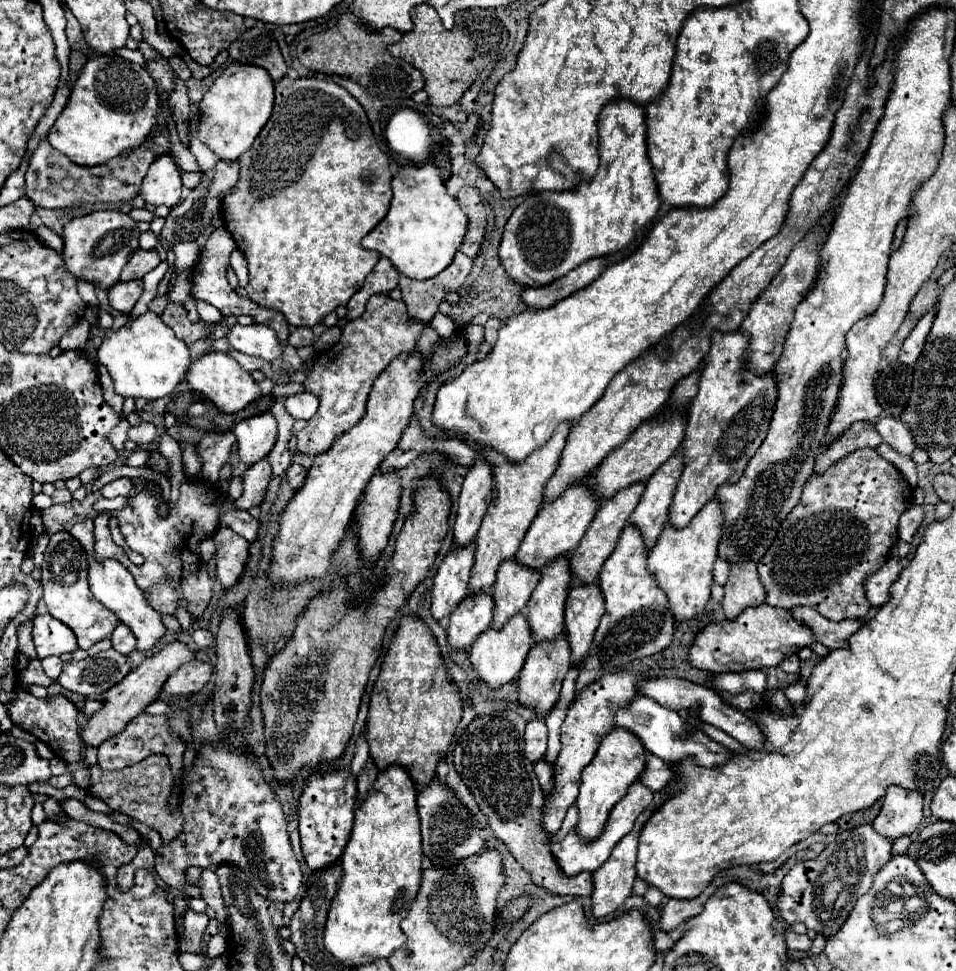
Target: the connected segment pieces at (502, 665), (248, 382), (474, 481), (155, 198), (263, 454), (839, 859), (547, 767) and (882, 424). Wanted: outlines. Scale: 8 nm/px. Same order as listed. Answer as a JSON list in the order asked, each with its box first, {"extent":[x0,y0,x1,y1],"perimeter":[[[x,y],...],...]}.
[{"extent":[469,614,533,690],"perimeter":[[[515,614],[513,620],[509,620],[509,624],[503,630],[489,628],[473,642],[469,650],[469,662],[471,662],[475,676],[479,676],[479,680],[485,682],[489,688],[497,690],[519,676],[525,656],[531,650],[531,646],[533,646],[533,640],[531,640],[527,622],[523,620],[523,614]]]},{"extent":[187,352,261,414],"perimeter":[[[209,352],[199,356],[187,374],[187,384],[191,390],[207,396],[223,414],[235,414],[255,402],[261,396],[259,384],[251,378],[249,372],[245,372],[231,356],[223,352]]]},{"extent":[453,458,493,548],"perimeter":[[[477,458],[473,468],[465,476],[459,496],[457,520],[453,526],[455,548],[463,548],[475,540],[483,514],[491,504],[491,486],[493,486],[491,468],[483,458]]]},{"extent":[139,154,181,209],"perimeter":[[[169,154],[159,156],[151,164],[147,176],[143,178],[139,196],[147,204],[153,204],[153,206],[165,204],[172,209],[175,204],[179,204],[179,200],[181,200],[181,170]]]},{"extent":[233,414,277,464],"perimeter":[[[259,414],[239,422],[233,430],[237,436],[237,456],[245,464],[255,464],[269,456],[277,438],[277,422],[271,414]]]},{"extent":[777,824,893,936],"perimeter":[[[871,824],[841,832],[815,860],[797,862],[797,866],[793,866],[783,878],[777,904],[781,918],[789,924],[803,922],[807,928],[813,928],[825,936],[833,936],[841,928],[839,924],[843,924],[849,916],[857,898],[871,888],[873,876],[891,858],[891,848],[893,840],[879,836]]]},{"extent":[535,760,555,796],"perimeter":[[[539,760],[539,762],[535,762],[535,774],[537,774],[537,780],[539,780],[545,796],[549,796],[553,786],[555,786],[555,782],[553,782],[553,776],[555,776],[553,766],[547,760]]]},{"extent":[875,418,915,454],"perimeter":[[[881,418],[875,422],[875,430],[883,436],[887,444],[891,444],[901,454],[911,454],[915,450],[915,438],[911,436],[911,428],[897,418]]]}]

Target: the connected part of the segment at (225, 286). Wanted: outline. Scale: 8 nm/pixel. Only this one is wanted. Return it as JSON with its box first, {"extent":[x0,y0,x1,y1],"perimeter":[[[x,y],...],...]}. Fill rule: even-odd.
{"extent":[191,226,291,344],"perimeter":[[[223,226],[215,228],[213,234],[207,238],[207,244],[201,248],[199,264],[197,264],[197,266],[193,268],[193,272],[191,272],[191,284],[193,284],[191,294],[193,294],[195,298],[201,298],[201,300],[213,304],[223,316],[229,316],[229,314],[233,314],[233,316],[247,314],[247,316],[253,318],[253,322],[261,322],[261,324],[271,326],[271,328],[277,332],[279,342],[285,344],[285,342],[287,342],[287,336],[289,336],[289,332],[291,332],[291,326],[287,324],[287,320],[283,318],[283,314],[281,314],[281,312],[275,312],[275,310],[261,308],[259,304],[255,304],[253,300],[249,300],[247,296],[241,296],[239,292],[235,292],[235,290],[229,286],[225,270],[227,270],[229,256],[231,256],[233,250],[235,250],[235,240],[231,238],[231,234],[229,234]]]}

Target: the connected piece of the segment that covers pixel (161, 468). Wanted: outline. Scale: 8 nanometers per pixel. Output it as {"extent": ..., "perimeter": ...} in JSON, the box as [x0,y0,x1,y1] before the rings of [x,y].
{"extent":[151,452,169,474],"perimeter":[[[153,452],[151,454],[151,468],[155,470],[155,472],[159,472],[159,474],[167,474],[169,472],[169,462],[159,454],[159,452]]]}

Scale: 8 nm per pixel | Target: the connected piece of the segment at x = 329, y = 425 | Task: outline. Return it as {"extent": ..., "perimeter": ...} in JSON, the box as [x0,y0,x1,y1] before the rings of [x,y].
{"extent":[297,294,427,456],"perimeter":[[[375,294],[369,298],[365,312],[343,326],[341,340],[319,354],[311,366],[307,362],[301,364],[301,372],[305,372],[305,390],[319,398],[319,408],[311,424],[307,424],[301,432],[297,432],[297,452],[307,456],[317,456],[327,452],[335,438],[351,430],[365,414],[367,396],[373,388],[373,382],[379,374],[401,354],[411,354],[417,348],[417,340],[421,338],[427,322],[411,320],[407,314],[407,306],[401,300],[393,300],[387,294]]]}

